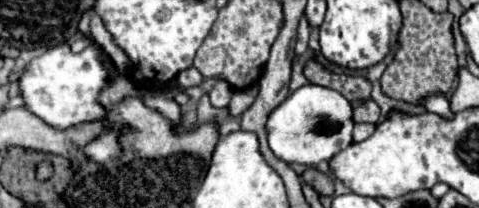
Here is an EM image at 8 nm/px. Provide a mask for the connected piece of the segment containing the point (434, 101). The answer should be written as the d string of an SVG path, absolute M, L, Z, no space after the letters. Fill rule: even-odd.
M437 94L437 96L431 96L431 98L427 98L427 102L423 104L429 112L435 112L435 114L439 114L439 116L443 116L445 120L449 120L451 116L455 116L453 112L451 112L451 108L449 108L449 102L447 102L447 98L443 96L443 94Z

